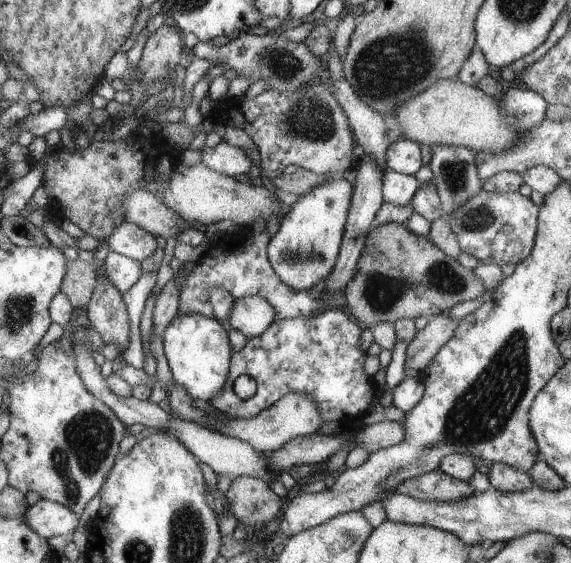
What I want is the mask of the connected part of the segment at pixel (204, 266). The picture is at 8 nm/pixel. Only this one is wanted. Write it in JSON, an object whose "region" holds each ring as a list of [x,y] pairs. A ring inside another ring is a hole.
{"region":[[[246,228],[230,235],[225,234],[218,241],[210,243],[203,256],[196,262],[195,269],[183,280],[179,296],[179,312],[200,313],[212,317],[213,304],[206,304],[206,294],[209,294],[209,291],[215,287],[224,288],[235,299],[241,299],[248,295],[264,297],[274,307],[276,321],[298,316],[317,317],[330,309],[344,310],[345,294],[338,293],[333,299],[327,297],[327,278],[314,284],[308,292],[290,288],[276,274],[270,264],[267,255],[269,239],[266,229],[258,234],[252,234]]]}

